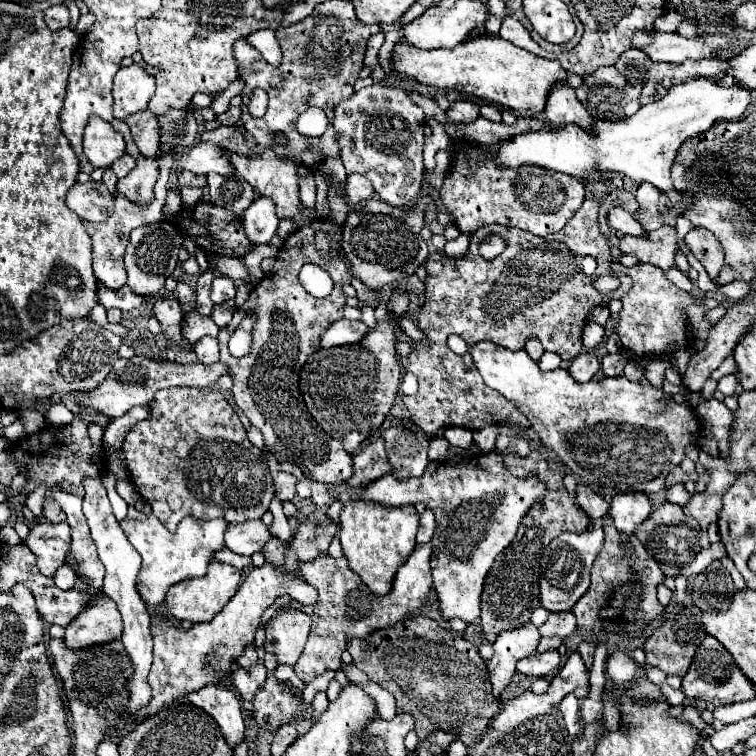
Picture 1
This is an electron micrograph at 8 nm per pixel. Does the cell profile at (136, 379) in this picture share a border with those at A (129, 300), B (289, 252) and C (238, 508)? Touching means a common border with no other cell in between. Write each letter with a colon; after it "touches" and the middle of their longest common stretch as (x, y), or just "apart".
A: apart
B: touches (226, 365)
C: touches (179, 386)

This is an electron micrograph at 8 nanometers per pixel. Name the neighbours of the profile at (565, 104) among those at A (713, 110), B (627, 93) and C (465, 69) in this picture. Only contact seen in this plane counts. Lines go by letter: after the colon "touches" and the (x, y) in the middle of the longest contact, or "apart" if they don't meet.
A: touches (574, 123)
B: touches (583, 105)
C: touches (548, 94)

